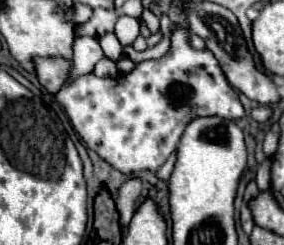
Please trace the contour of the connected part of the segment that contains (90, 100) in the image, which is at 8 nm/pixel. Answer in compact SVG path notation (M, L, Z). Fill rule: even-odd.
M173 29L171 49L161 59L137 63L137 67L131 73L127 73L119 79L97 77L95 73L83 75L83 77L75 79L71 85L61 87L55 97L67 111L67 115L69 115L75 131L81 135L81 139L85 139L87 145L101 155L101 159L105 159L107 163L111 163L115 169L119 169L121 173L125 173L129 177L133 177L145 169L157 171L165 163L169 153L177 147L179 137L183 135L187 123L193 117L219 115L225 119L239 119L245 115L237 93L225 79L213 53L209 53L207 49L195 51L189 45L187 31L183 31L183 29Z

